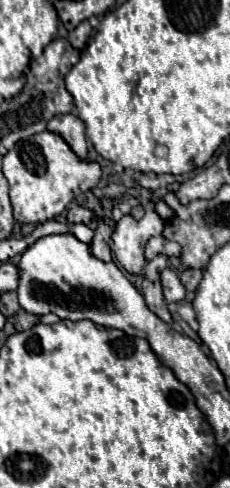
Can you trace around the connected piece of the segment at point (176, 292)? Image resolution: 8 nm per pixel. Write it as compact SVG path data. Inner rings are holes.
M164 269L164 271L162 271L162 287L164 287L164 299L166 299L168 303L182 301L184 295L186 295L184 285L180 283L178 275L176 275L172 269Z

